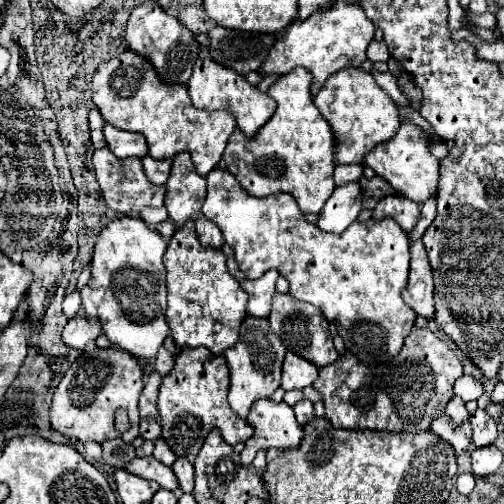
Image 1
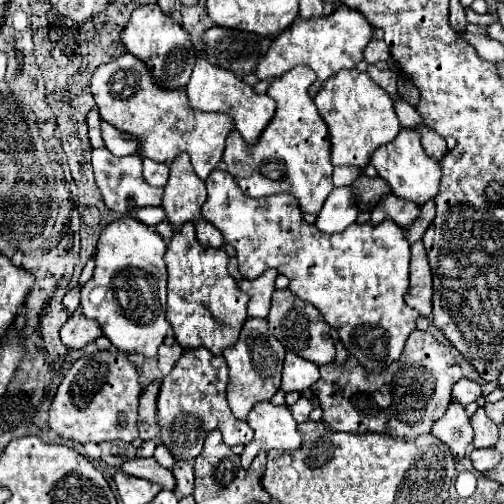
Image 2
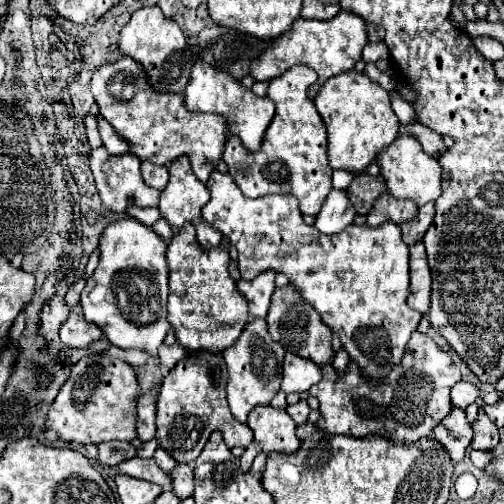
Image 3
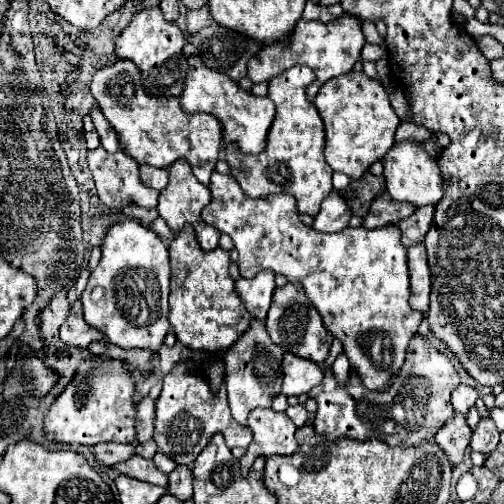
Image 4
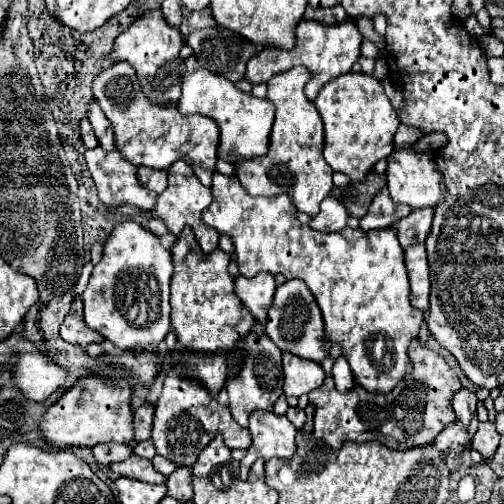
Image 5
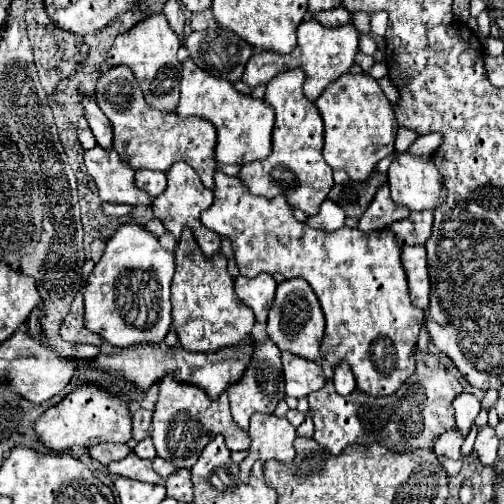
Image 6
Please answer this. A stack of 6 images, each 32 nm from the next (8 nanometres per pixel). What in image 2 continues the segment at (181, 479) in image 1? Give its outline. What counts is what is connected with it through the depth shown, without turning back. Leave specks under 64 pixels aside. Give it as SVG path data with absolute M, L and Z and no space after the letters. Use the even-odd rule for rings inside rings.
M178 460L172 468L172 474L176 478L176 488L174 492L184 498L184 496L190 496L194 492L194 470L192 470L192 464L186 462L186 460Z

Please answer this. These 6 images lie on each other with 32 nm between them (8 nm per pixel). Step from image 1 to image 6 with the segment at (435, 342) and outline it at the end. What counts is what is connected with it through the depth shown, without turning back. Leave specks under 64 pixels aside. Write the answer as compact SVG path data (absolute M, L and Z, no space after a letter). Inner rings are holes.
M416 350L414 358L414 376L408 378L406 386L392 396L374 398L358 390L350 396L340 396L330 380L324 388L308 396L314 420L314 440L334 456L338 456L346 446L368 446L374 442L392 452L414 452L420 448L432 450L440 434L456 428L452 402L458 394L462 394L462 384L446 370L444 364L440 364L438 356Z

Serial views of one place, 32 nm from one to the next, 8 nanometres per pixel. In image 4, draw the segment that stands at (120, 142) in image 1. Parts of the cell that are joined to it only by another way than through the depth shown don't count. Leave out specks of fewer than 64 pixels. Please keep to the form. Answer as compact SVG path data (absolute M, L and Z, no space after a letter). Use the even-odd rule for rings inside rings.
M94 104L94 110L90 112L90 118L94 122L94 128L96 128L98 136L100 136L100 146L106 152L118 152L120 150L120 144L118 144L118 138L116 138L116 132L108 124L108 120L104 118L104 114L98 110L98 104Z

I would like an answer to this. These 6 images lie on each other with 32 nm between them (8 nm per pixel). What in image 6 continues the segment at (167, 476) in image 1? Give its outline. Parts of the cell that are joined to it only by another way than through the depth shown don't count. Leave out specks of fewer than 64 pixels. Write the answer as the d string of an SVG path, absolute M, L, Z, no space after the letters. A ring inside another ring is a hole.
M130 452L124 460L110 462L110 464L108 464L108 472L110 472L110 474L116 474L116 476L140 480L140 482L162 484L162 478L152 470L152 462L138 458L134 452Z

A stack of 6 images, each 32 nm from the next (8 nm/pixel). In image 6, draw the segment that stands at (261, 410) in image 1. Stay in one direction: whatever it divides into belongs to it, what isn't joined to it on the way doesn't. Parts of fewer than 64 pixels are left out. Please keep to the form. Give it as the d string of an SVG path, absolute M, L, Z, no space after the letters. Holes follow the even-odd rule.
M254 414L250 420L250 432L248 432L252 444L248 450L248 456L240 464L240 480L246 484L250 470L256 460L268 462L288 462L294 458L294 438L296 428L288 424L286 418L278 418L274 414Z

